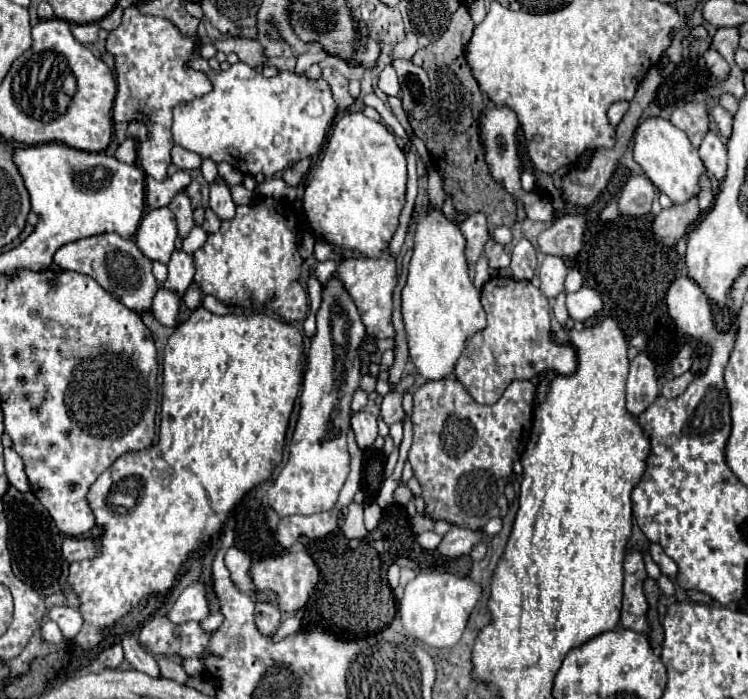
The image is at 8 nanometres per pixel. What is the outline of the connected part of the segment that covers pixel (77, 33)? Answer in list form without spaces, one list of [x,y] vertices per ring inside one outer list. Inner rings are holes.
[[[87,23],[87,25],[71,25],[73,37],[79,43],[95,43],[99,37],[99,25],[97,23]]]

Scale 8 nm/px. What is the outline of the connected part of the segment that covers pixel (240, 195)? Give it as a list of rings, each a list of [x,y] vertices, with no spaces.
[[[243,185],[231,187],[231,195],[233,195],[235,205],[249,205],[249,203],[253,203],[253,199],[255,199],[255,191],[249,191],[249,189],[243,187]]]

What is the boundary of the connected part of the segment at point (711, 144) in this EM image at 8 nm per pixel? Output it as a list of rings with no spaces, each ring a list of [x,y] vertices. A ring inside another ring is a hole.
[[[709,131],[699,147],[699,155],[701,155],[701,161],[707,167],[709,175],[713,175],[717,181],[721,181],[725,175],[725,169],[727,169],[727,151],[725,151],[723,141],[715,133]]]

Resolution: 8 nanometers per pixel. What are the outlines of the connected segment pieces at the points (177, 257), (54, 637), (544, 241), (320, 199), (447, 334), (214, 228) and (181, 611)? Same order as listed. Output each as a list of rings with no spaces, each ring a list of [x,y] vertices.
[[[179,249],[179,251],[175,251],[171,255],[171,261],[167,263],[167,267],[169,267],[169,277],[167,277],[167,281],[165,281],[163,287],[175,289],[179,295],[183,295],[185,289],[191,285],[193,275],[195,275],[193,255]]]
[[[47,621],[47,623],[43,625],[43,639],[45,639],[47,643],[59,643],[59,641],[63,639],[59,627],[57,627],[53,621]]]
[[[565,215],[545,229],[539,239],[539,251],[553,257],[575,257],[583,247],[587,215]]]
[[[347,113],[333,127],[323,159],[305,189],[303,207],[311,227],[327,241],[377,259],[397,229],[405,185],[405,157],[393,133],[363,113]]]
[[[427,205],[417,221],[413,241],[409,273],[401,293],[409,355],[419,375],[443,379],[453,373],[453,365],[465,347],[465,341],[487,325],[485,311],[479,303],[479,291],[469,277],[465,237],[455,221],[447,219],[441,209]]]
[[[207,207],[205,209],[205,223],[201,225],[207,233],[217,233],[219,231],[219,225],[221,225],[221,219],[217,219],[217,215],[213,215],[213,211]]]
[[[193,583],[177,597],[177,601],[167,613],[167,619],[175,625],[181,625],[187,621],[201,621],[207,615],[209,615],[209,609],[207,609],[203,583]]]

